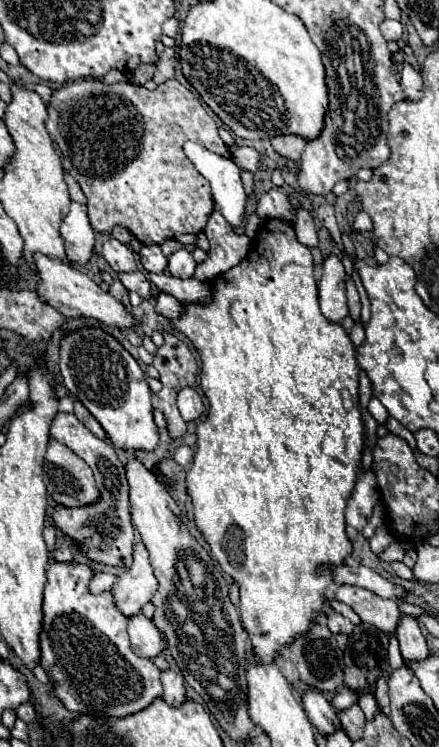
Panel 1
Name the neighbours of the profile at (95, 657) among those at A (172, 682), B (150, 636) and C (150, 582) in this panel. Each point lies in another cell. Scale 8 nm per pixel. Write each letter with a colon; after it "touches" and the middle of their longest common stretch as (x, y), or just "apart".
A: touches (161, 683)
B: touches (130, 644)
C: touches (116, 605)

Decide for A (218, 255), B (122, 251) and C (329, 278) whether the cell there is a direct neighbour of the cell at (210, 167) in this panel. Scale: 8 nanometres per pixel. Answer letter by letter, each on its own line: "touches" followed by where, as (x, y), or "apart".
A: touches (224, 217)
B: apart
C: apart

